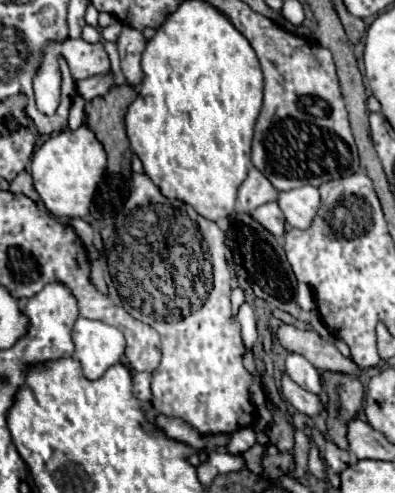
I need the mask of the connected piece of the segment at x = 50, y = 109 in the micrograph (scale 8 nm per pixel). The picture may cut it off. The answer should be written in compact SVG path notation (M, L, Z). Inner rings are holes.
M46 54L44 62L34 76L34 94L36 106L44 114L54 114L60 102L60 70L58 70L58 56Z

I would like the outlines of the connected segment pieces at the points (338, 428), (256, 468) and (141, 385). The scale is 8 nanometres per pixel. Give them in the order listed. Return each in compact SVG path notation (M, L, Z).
M324 372L322 378L324 378L326 396L328 396L328 404L326 404L328 434L336 446L346 450L348 448L346 428L348 428L348 422L354 420L362 410L364 388L358 382L358 378L352 378L346 374Z
M254 444L252 448L248 448L246 452L242 452L240 456L244 458L244 462L246 462L246 468L250 470L250 472L254 472L254 474L260 474L262 472L262 464L260 464L260 460L262 460L262 454L264 454L264 448L260 446L260 444Z
M148 372L134 374L134 396L142 402L150 402L152 390L150 390L150 374Z

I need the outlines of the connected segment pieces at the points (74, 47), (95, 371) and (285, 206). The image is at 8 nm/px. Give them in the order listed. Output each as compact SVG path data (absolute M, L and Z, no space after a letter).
M80 38L80 40L66 40L64 44L48 44L46 48L58 50L66 58L74 80L106 74L110 70L110 60L102 42L88 44Z
M78 318L72 328L72 340L76 344L74 358L82 364L88 380L98 380L110 366L114 366L124 354L124 334L100 320Z
M300 186L288 192L280 192L278 206L282 208L286 222L294 228L306 230L314 220L314 214L320 206L320 194L314 186Z

